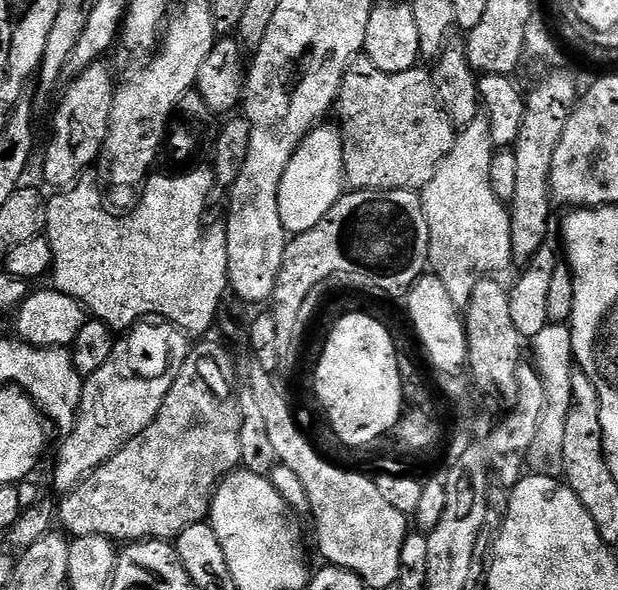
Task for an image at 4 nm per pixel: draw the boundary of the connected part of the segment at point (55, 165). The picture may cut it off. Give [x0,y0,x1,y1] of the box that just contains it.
[43,63,117,191]

